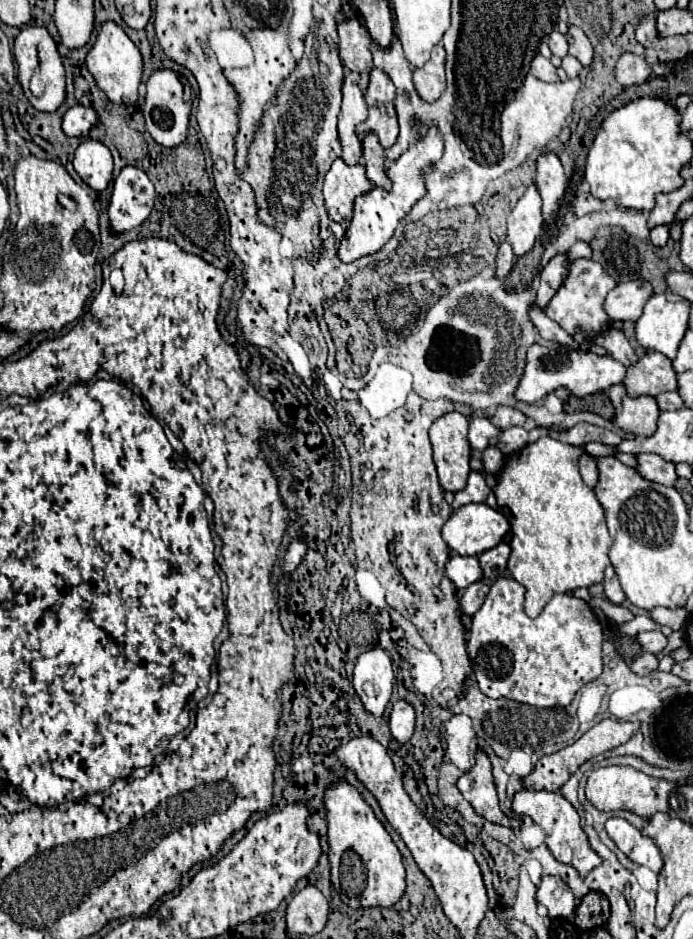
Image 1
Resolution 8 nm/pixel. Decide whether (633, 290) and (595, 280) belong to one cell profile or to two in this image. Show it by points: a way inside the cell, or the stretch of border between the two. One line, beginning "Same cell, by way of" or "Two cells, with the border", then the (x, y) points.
Two cells, with the border (613, 324), (606, 315), (603, 304), (608, 293), (617, 284)

